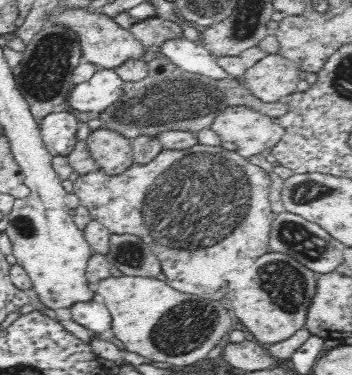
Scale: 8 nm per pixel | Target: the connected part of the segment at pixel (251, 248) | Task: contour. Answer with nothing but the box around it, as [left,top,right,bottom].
[73,143,276,302]

